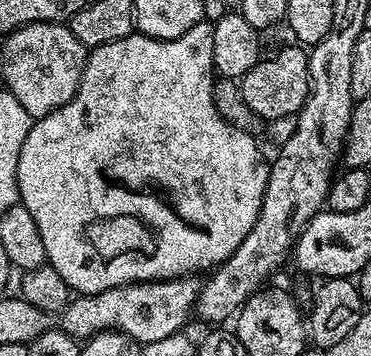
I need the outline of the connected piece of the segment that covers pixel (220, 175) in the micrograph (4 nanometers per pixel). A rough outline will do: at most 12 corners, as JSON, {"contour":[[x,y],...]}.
{"contour":[[213,23],[94,47],[19,149],[70,292],[189,277],[269,163]]}

